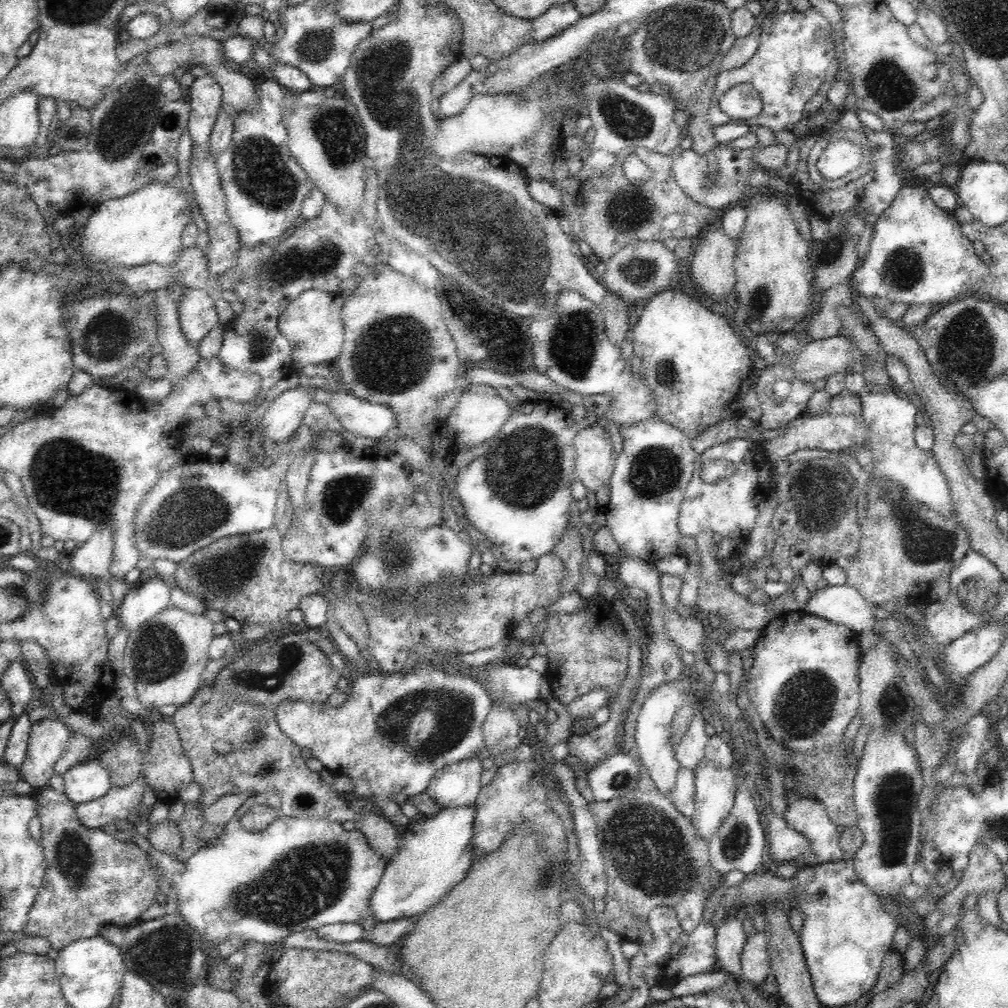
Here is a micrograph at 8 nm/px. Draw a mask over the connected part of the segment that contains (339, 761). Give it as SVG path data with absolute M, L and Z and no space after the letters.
M419 660L419 663L410 668L404 668L400 672L386 673L376 670L373 666L367 672L360 672L351 675L350 683L352 684L352 692L347 696L346 701L338 707L328 707L324 702L309 702L308 700L282 700L275 709L275 715L282 729L296 746L300 748L308 748L310 754L314 758L318 758L323 764L323 768L327 769L338 777L341 775L348 776L353 784L353 794L357 798L366 798L375 796L380 800L391 800L400 795L404 798L413 797L426 790L428 783L434 777L436 772L448 765L458 763L464 759L474 759L482 757L485 740L483 739L482 725L486 720L487 714L493 705L490 698L490 689L486 688L486 683L482 679L476 678L473 674L464 673L458 669L449 670L435 661Z

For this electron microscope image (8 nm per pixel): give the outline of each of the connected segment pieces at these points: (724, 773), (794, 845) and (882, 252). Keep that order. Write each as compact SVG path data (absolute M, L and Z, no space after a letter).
M703 761L695 768L695 800L692 825L702 839L709 840L724 824L735 801L736 774Z
M764 803L764 810L766 810L768 813L769 818L769 824L768 824L768 833L767 833L767 865L770 867L773 867L775 865L782 864L784 862L795 862L800 858L803 854L806 854L809 852L811 847L811 840L804 836L803 834L800 834L796 829L793 829L791 825L789 824L789 821L786 817L781 818L780 816L774 814L770 809L765 808Z
M908 186L898 191L890 206L876 218L872 225L873 237L870 249L862 259L863 264L849 276L853 290L873 303L877 310L893 303L907 305L928 304L939 307L954 301L959 295L974 293L979 295L978 288L988 273L988 263L980 260L974 251L973 242L962 234L961 222L950 211L938 208L929 195L929 190Z

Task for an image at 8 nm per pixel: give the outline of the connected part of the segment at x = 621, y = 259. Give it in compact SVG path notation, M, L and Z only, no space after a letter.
M652 240L626 244L626 247L620 248L614 256L606 260L605 265L603 284L608 291L618 295L627 304L641 299L648 301L652 296L663 292L664 288L670 286L678 267L673 251L665 247L663 242Z

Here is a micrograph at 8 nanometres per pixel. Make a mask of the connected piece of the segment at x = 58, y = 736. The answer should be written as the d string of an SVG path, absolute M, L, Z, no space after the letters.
M58 719L33 724L26 758L18 767L21 779L34 789L47 785L53 776L55 762L65 751L71 733L66 723Z

